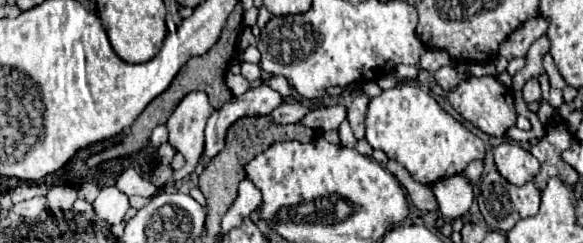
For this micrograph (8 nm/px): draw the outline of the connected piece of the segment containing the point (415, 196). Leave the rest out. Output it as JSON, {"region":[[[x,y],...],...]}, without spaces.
{"region":[[[388,160],[386,168],[388,168],[388,170],[398,178],[398,182],[406,188],[406,192],[408,192],[410,200],[416,204],[416,208],[420,208],[420,210],[436,210],[436,200],[434,200],[434,196],[432,196],[430,186],[424,186],[424,184],[416,182],[416,180],[408,174],[408,170],[406,170],[402,164],[398,164],[396,160]]]}

